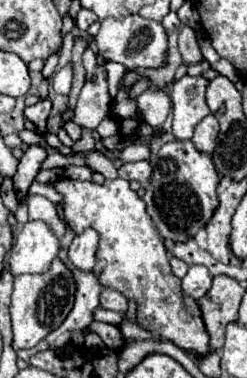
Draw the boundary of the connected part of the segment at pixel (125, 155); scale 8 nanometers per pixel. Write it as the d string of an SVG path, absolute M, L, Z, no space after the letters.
M128 145L126 149L122 149L120 153L120 159L126 163L126 161L142 161L142 159L148 159L150 157L150 147L148 145Z

